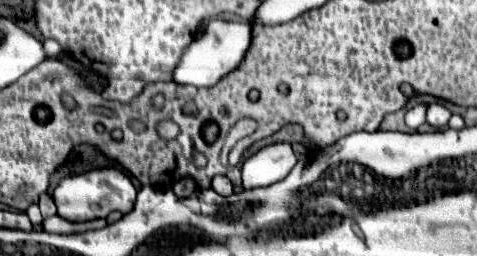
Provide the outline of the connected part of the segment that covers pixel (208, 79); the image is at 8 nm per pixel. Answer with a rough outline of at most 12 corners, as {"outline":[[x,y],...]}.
{"outline":[[213,18],[173,78],[215,86],[251,44],[251,26]]}

